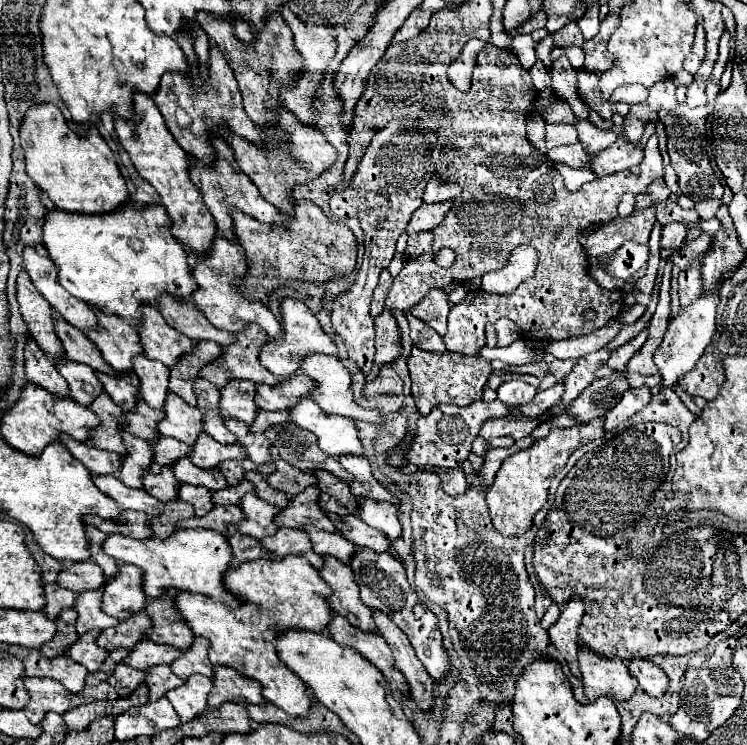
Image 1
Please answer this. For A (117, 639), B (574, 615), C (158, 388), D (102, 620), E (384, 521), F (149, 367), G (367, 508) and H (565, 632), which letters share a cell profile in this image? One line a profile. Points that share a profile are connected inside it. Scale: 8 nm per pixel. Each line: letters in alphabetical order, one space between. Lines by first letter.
A
B H
C F
D
E G

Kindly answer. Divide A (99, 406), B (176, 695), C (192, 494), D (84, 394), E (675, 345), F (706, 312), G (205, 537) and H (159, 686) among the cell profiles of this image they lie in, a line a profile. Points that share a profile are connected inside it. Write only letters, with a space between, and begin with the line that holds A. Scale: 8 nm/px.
A
B
C
D
E F
G
H

